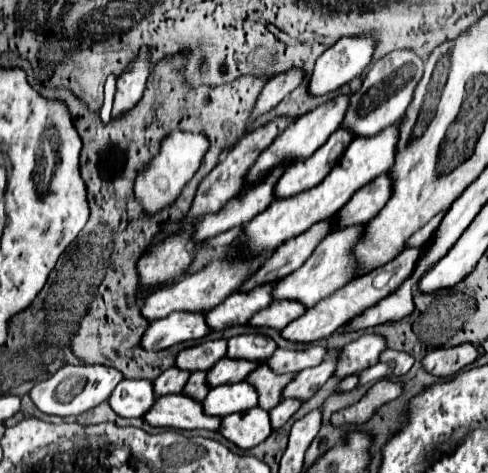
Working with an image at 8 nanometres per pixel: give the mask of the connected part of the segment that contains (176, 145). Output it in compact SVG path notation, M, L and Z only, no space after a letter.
M172 130L166 138L162 138L158 154L148 162L146 170L142 170L134 180L134 198L142 206L144 214L154 216L164 208L170 208L178 200L184 186L192 180L192 176L202 164L202 158L206 154L204 142L206 140L202 132L194 134L194 132L182 132L182 130Z

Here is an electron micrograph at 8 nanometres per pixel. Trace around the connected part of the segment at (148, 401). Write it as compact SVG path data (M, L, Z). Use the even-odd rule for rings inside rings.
M122 380L108 402L118 416L142 418L156 402L154 384L150 380Z

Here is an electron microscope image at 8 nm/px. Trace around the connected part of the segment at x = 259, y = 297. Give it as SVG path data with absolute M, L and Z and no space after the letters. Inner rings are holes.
M274 280L274 282L264 282L262 286L256 286L248 292L232 294L230 298L226 298L226 302L222 302L220 306L216 306L206 314L208 326L212 330L224 330L228 326L246 324L258 310L264 310L274 302L272 294L276 286L278 282Z

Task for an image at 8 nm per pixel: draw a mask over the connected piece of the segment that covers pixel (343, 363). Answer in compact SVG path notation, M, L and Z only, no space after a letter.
M362 334L358 340L344 346L334 374L340 378L358 374L364 368L376 364L384 350L386 350L386 338L382 334Z

